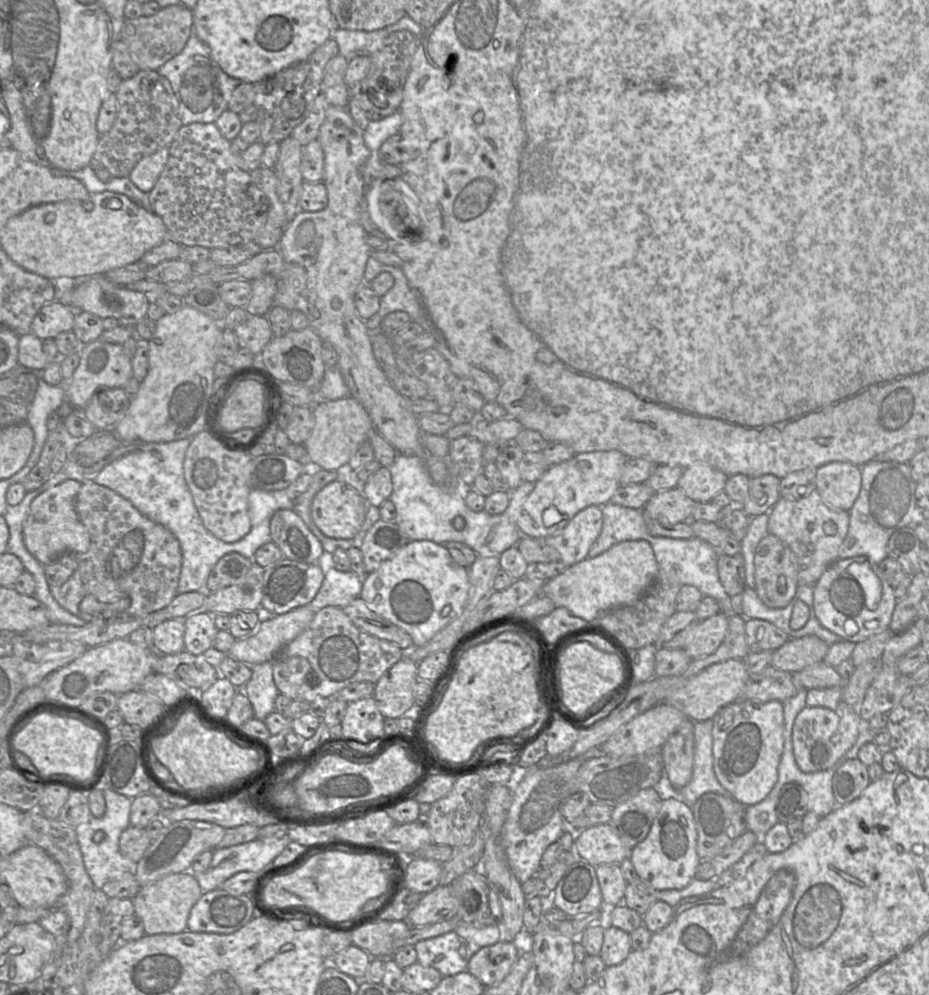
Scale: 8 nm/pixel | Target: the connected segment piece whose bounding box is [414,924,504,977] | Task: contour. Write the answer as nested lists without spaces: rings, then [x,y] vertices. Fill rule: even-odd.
[[[499,924],[487,926],[459,925],[453,931],[441,936],[419,941],[414,947],[418,963],[437,969],[443,977],[454,976],[468,969],[471,957],[481,948],[494,945],[503,939],[503,930]]]

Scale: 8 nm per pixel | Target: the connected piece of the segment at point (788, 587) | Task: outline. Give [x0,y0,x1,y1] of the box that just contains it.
[754,534,798,608]

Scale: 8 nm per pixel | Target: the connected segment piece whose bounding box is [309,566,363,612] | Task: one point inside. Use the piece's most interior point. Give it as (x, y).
(339, 588)

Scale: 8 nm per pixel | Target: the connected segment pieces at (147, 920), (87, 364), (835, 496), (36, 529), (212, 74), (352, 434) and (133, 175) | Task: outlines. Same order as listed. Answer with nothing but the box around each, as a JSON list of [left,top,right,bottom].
[[133,871,203,935],[64,339,133,410],[816,462,861,511],[23,480,90,566],[156,25,241,125],[303,397,374,471],[129,147,169,192]]

